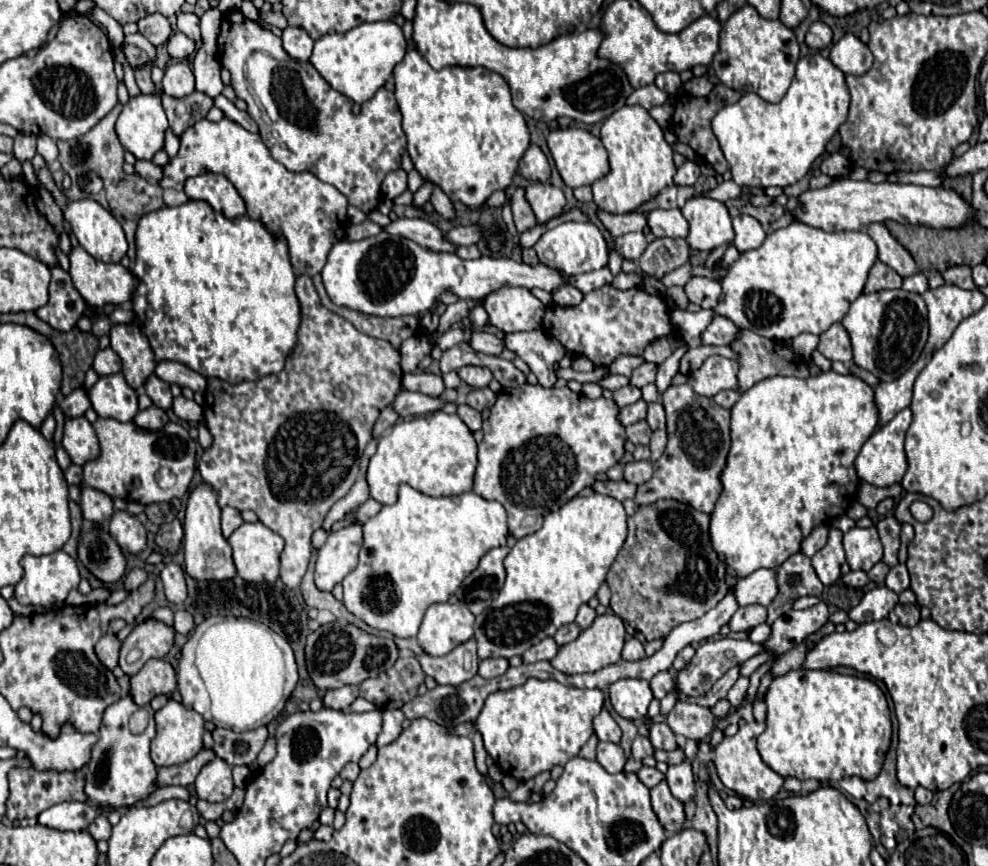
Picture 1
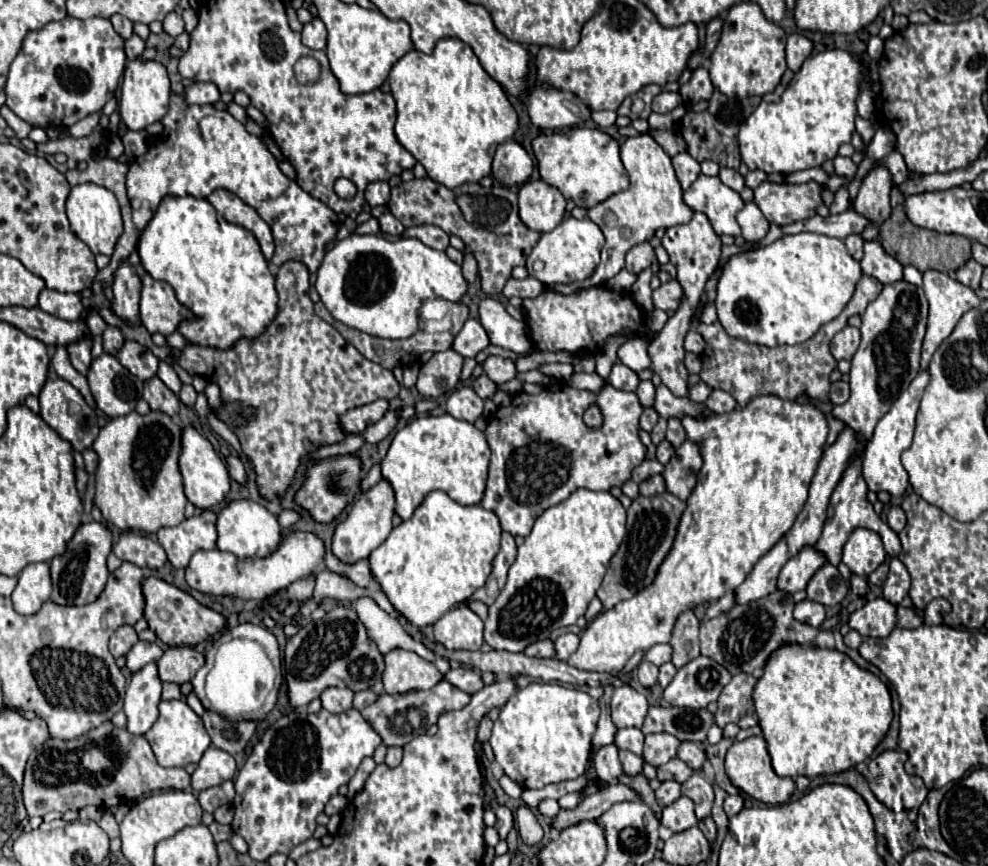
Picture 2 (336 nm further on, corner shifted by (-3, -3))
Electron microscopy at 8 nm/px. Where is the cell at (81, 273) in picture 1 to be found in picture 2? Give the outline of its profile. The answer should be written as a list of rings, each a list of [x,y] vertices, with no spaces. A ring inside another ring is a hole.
[[[148,273],[140,275],[142,289],[140,289],[140,313],[142,321],[146,323],[148,333],[162,333],[168,335],[176,331],[176,325],[182,317],[186,317],[186,309],[178,303],[174,289],[164,283],[152,279]]]

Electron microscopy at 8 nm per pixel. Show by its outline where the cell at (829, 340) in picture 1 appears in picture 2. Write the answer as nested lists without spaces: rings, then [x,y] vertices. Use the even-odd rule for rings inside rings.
[[[848,325],[832,337],[830,353],[834,355],[836,361],[842,361],[842,359],[850,361],[854,357],[854,353],[858,351],[858,345],[860,345],[860,331],[856,327]]]

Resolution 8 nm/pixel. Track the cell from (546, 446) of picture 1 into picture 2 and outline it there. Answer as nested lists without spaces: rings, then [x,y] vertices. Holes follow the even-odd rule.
[[[556,383],[544,387],[542,393],[516,393],[508,407],[498,407],[494,417],[490,419],[484,435],[492,449],[490,459],[490,475],[486,483],[484,497],[480,505],[488,511],[498,513],[500,525],[504,531],[526,537],[532,531],[534,521],[556,503],[568,499],[576,489],[592,489],[592,491],[608,491],[610,487],[620,487],[624,481],[630,479],[632,469],[644,461],[642,455],[642,441],[640,441],[640,427],[638,419],[642,415],[642,405],[636,393],[626,393],[614,389],[606,383],[598,393],[574,389],[568,383]],[[598,405],[602,413],[602,425],[592,429],[584,423],[584,413],[588,407]]]

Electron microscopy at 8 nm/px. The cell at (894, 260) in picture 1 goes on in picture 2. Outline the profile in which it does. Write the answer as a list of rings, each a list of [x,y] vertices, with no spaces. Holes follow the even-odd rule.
[[[874,167],[862,181],[854,201],[854,211],[868,219],[868,227],[862,231],[864,241],[880,239],[880,223],[890,215],[890,189],[892,177],[884,167]]]

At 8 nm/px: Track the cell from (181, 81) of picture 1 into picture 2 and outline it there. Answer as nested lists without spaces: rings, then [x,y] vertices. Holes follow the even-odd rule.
[[[196,81],[184,85],[182,95],[184,95],[184,101],[188,105],[196,105],[196,103],[198,105],[206,105],[206,103],[212,105],[220,99],[220,91],[214,83],[196,83]]]

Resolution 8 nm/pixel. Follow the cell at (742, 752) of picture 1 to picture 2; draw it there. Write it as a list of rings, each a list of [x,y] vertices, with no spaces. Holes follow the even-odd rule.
[[[748,737],[744,741],[734,741],[732,747],[726,753],[726,775],[732,781],[734,787],[742,789],[750,797],[770,803],[770,805],[780,805],[786,803],[794,791],[794,781],[790,777],[778,777],[770,765],[770,755],[766,751],[766,741],[764,737]]]

